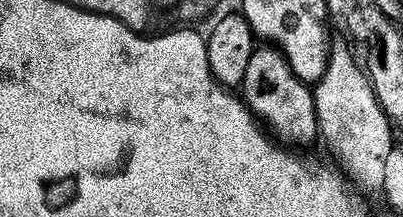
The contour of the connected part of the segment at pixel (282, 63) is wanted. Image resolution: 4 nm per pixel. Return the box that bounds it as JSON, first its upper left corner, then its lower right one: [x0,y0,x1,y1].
[239,47,318,147]

